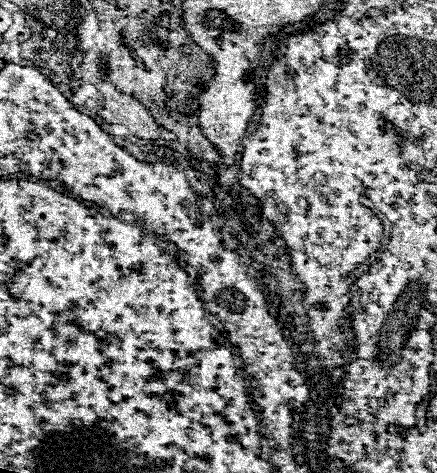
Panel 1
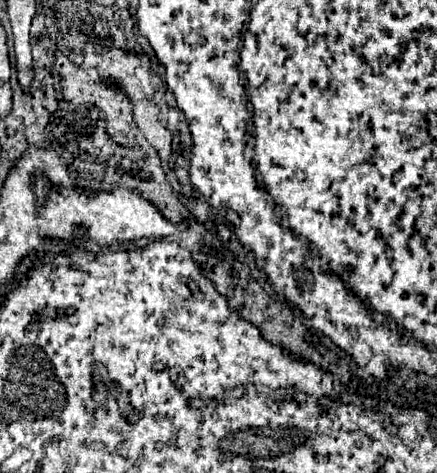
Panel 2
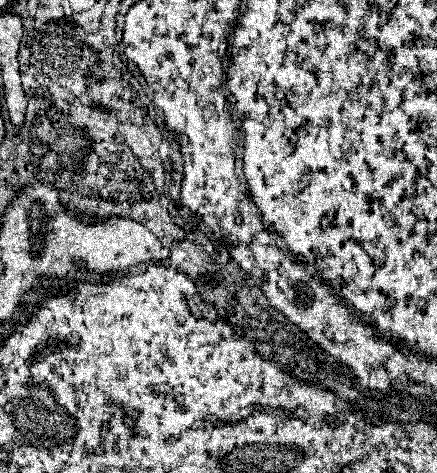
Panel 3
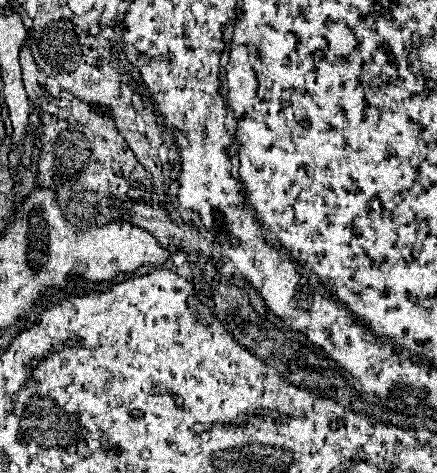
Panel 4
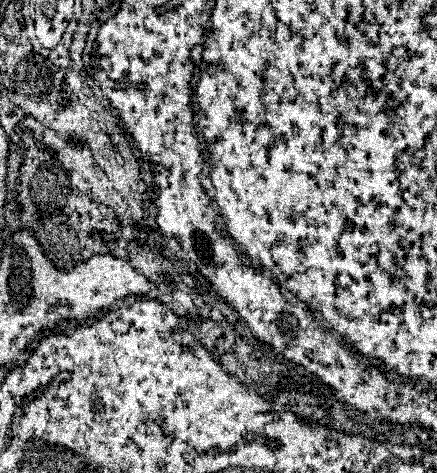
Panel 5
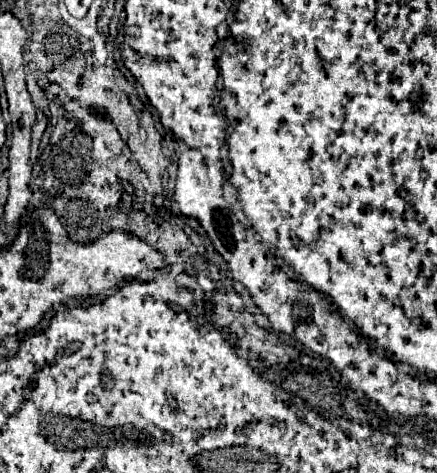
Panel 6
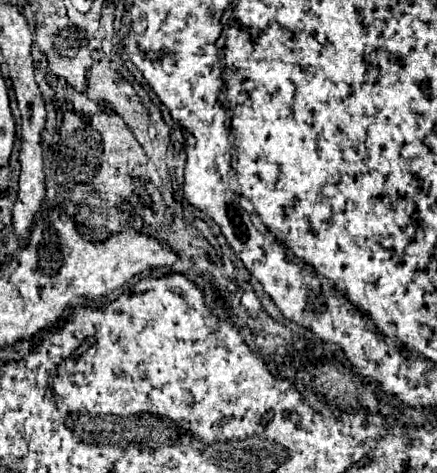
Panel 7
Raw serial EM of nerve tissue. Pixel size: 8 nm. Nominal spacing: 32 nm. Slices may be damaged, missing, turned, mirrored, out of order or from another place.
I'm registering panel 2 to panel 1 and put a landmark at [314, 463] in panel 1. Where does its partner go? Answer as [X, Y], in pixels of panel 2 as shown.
[436, 396]

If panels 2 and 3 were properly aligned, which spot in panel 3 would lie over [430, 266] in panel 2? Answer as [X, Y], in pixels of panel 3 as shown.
[429, 274]

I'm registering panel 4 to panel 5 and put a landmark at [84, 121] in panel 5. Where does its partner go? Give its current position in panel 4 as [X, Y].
[109, 91]

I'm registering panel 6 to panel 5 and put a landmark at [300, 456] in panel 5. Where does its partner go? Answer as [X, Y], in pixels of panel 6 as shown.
[307, 437]

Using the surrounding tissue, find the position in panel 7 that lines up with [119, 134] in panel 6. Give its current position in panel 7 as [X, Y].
[128, 127]

